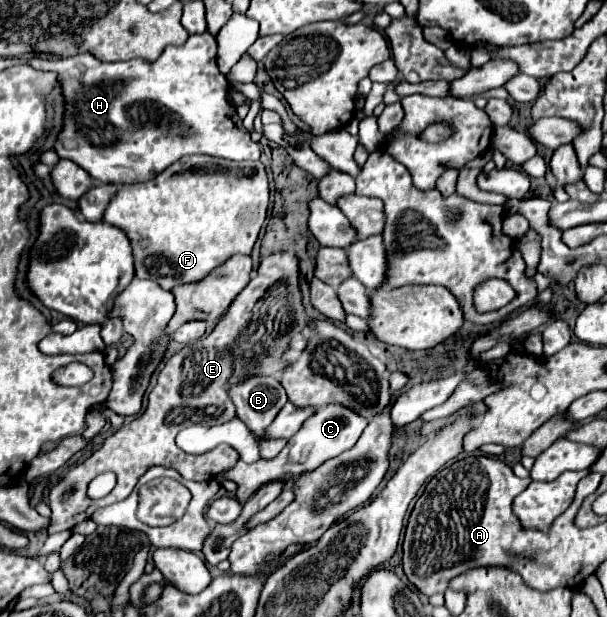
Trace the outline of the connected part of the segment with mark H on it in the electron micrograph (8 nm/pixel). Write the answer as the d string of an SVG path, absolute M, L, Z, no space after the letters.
M210 32L194 34L182 46L166 46L154 62L138 58L128 62L100 62L92 54L78 54L72 58L32 58L30 66L34 70L54 70L62 78L58 86L64 96L64 122L54 142L54 152L60 158L78 162L78 166L102 184L150 180L188 154L208 154L234 162L260 158L258 144L252 142L236 108L228 102L228 82L216 66L216 40Z

